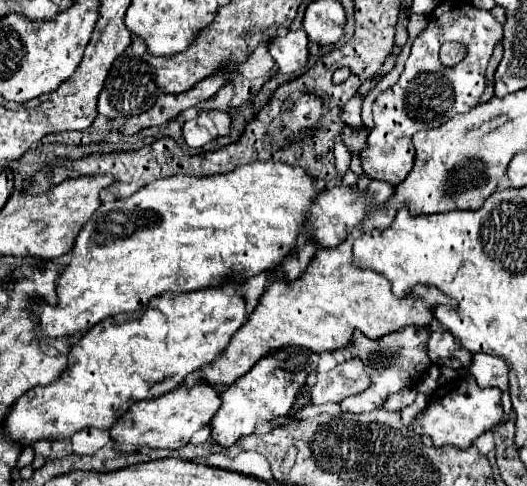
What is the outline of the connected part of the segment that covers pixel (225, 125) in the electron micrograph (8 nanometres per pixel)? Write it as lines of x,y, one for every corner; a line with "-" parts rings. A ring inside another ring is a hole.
207,110
209,118
213,120
215,128
217,128
217,136
227,136
231,132
231,118
229,118
229,112
219,112
219,110

